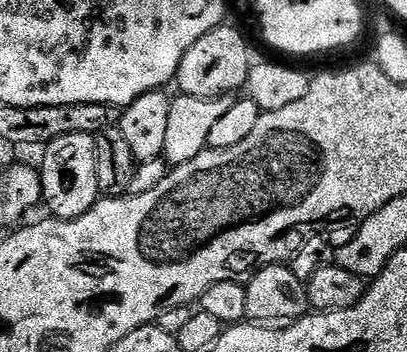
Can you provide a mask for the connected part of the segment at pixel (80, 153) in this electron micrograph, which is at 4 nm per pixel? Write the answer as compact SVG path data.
M77 133L76 135L60 135L60 139L52 139L41 150L42 165L42 205L51 218L59 221L75 221L80 219L100 199L96 183L96 143L95 134Z

